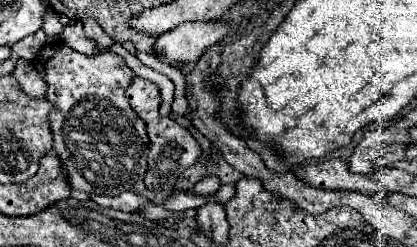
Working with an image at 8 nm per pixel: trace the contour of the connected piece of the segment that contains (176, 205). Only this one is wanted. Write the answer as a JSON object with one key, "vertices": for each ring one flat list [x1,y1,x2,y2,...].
{"vertices":[[181,192,172,194,162,206,171,211,185,211,190,208,199,209,206,201,211,200,210,196,192,196]]}

